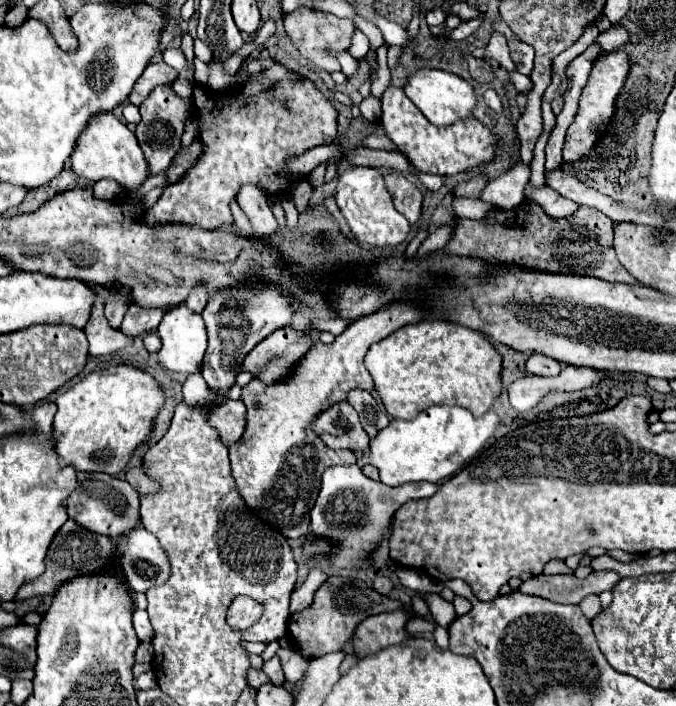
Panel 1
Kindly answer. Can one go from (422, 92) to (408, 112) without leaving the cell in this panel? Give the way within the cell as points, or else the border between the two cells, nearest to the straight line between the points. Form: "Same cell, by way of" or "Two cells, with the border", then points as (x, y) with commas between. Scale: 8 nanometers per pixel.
Two cells, with the border (403, 87), (409, 100), (435, 126), (450, 126), (451, 124), (474, 117)

